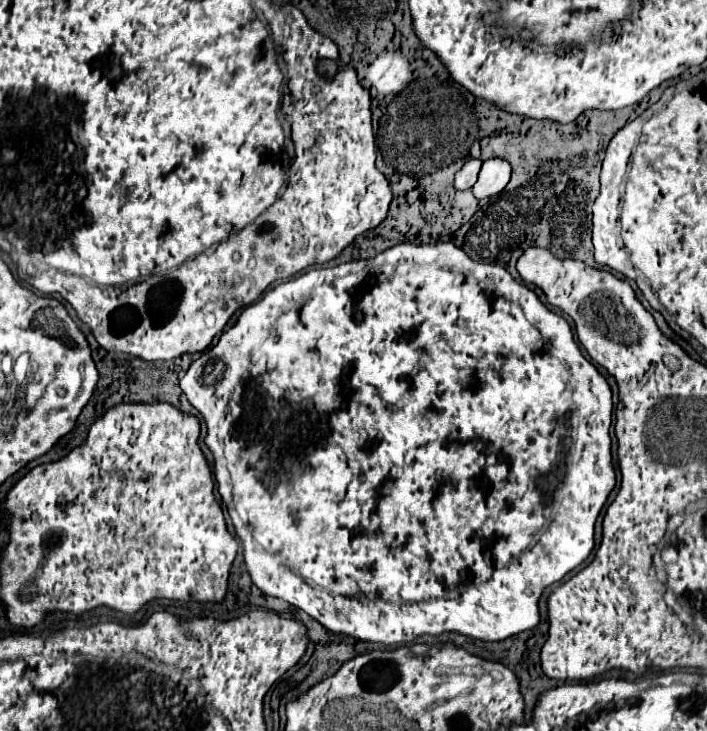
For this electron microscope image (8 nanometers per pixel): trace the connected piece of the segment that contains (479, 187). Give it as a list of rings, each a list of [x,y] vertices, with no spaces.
[[[502,158],[484,160],[478,182],[474,184],[472,192],[476,198],[490,198],[510,182],[510,164]]]

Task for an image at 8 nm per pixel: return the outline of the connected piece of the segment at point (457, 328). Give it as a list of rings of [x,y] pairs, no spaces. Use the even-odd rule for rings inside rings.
[[[404,242],[398,246],[392,246],[380,254],[376,254],[374,258],[368,260],[352,260],[346,264],[338,264],[332,268],[312,268],[300,276],[296,276],[294,280],[286,280],[282,284],[278,284],[274,290],[266,292],[256,304],[248,306],[240,318],[236,320],[236,324],[232,328],[228,328],[216,346],[208,348],[198,360],[194,360],[186,372],[186,376],[180,380],[180,388],[186,394],[188,402],[200,412],[200,416],[206,422],[208,434],[206,434],[206,446],[210,448],[212,456],[214,456],[214,476],[218,482],[218,492],[222,496],[222,500],[228,506],[228,514],[232,518],[234,530],[242,542],[244,548],[244,566],[246,572],[252,578],[252,584],[256,588],[262,590],[262,594],[266,596],[274,596],[274,598],[282,598],[288,604],[304,610],[308,616],[316,618],[324,628],[338,632],[338,634],[346,634],[346,636],[354,636],[358,640],[366,640],[366,642],[380,642],[380,644],[412,644],[416,638],[420,636],[442,636],[446,632],[456,632],[468,638],[476,638],[476,640],[484,640],[484,642],[498,642],[498,640],[506,640],[514,634],[520,634],[524,630],[532,630],[540,624],[540,596],[544,594],[544,590],[556,582],[560,582],[568,572],[572,572],[576,566],[580,566],[590,552],[594,550],[594,524],[596,518],[600,514],[598,508],[604,506],[604,502],[608,500],[610,492],[616,486],[616,468],[612,462],[612,438],[610,438],[610,424],[612,424],[612,390],[608,380],[596,370],[596,366],[592,362],[588,362],[582,352],[580,346],[574,340],[574,334],[570,330],[570,324],[556,312],[548,310],[538,296],[524,284],[516,282],[510,272],[502,266],[496,264],[484,264],[484,262],[474,262],[466,256],[466,252],[462,252],[460,248],[456,248],[452,242],[440,242],[440,244],[412,244],[412,242]],[[222,442],[224,442],[224,458],[226,458],[226,468],[230,472],[230,486],[224,486],[224,466],[222,466]],[[568,442],[568,466],[566,466],[566,458],[564,458],[564,444]],[[558,450],[560,450],[560,482],[564,480],[564,488],[562,494],[564,498],[558,504],[558,510],[554,512],[556,520],[564,520],[564,526],[550,526],[548,524],[548,532],[542,532],[542,528],[546,526],[546,516],[544,510],[546,502],[542,496],[542,472],[544,472],[544,486],[558,486]]]

